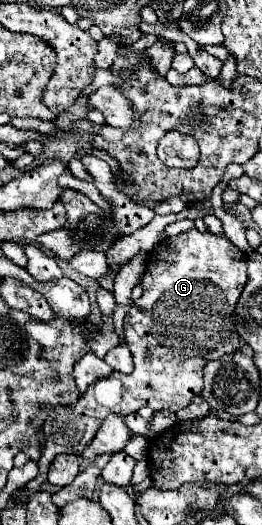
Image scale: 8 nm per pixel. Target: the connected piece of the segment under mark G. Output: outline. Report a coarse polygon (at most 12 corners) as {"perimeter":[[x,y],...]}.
{"perimeter":[[224,235],[162,239],[124,319],[134,371],[50,411],[80,455],[110,413],[176,413],[240,347],[246,255]]}

